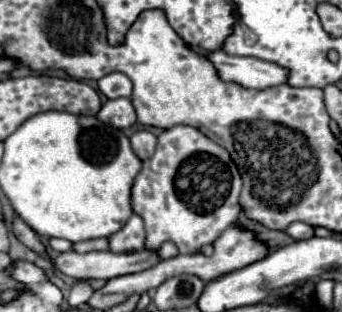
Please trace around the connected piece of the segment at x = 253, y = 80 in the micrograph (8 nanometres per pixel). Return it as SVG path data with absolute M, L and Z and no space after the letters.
M221 49L211 53L209 59L217 67L221 79L239 83L243 87L265 89L283 85L289 79L289 71L271 61L261 61L255 57L233 57Z

